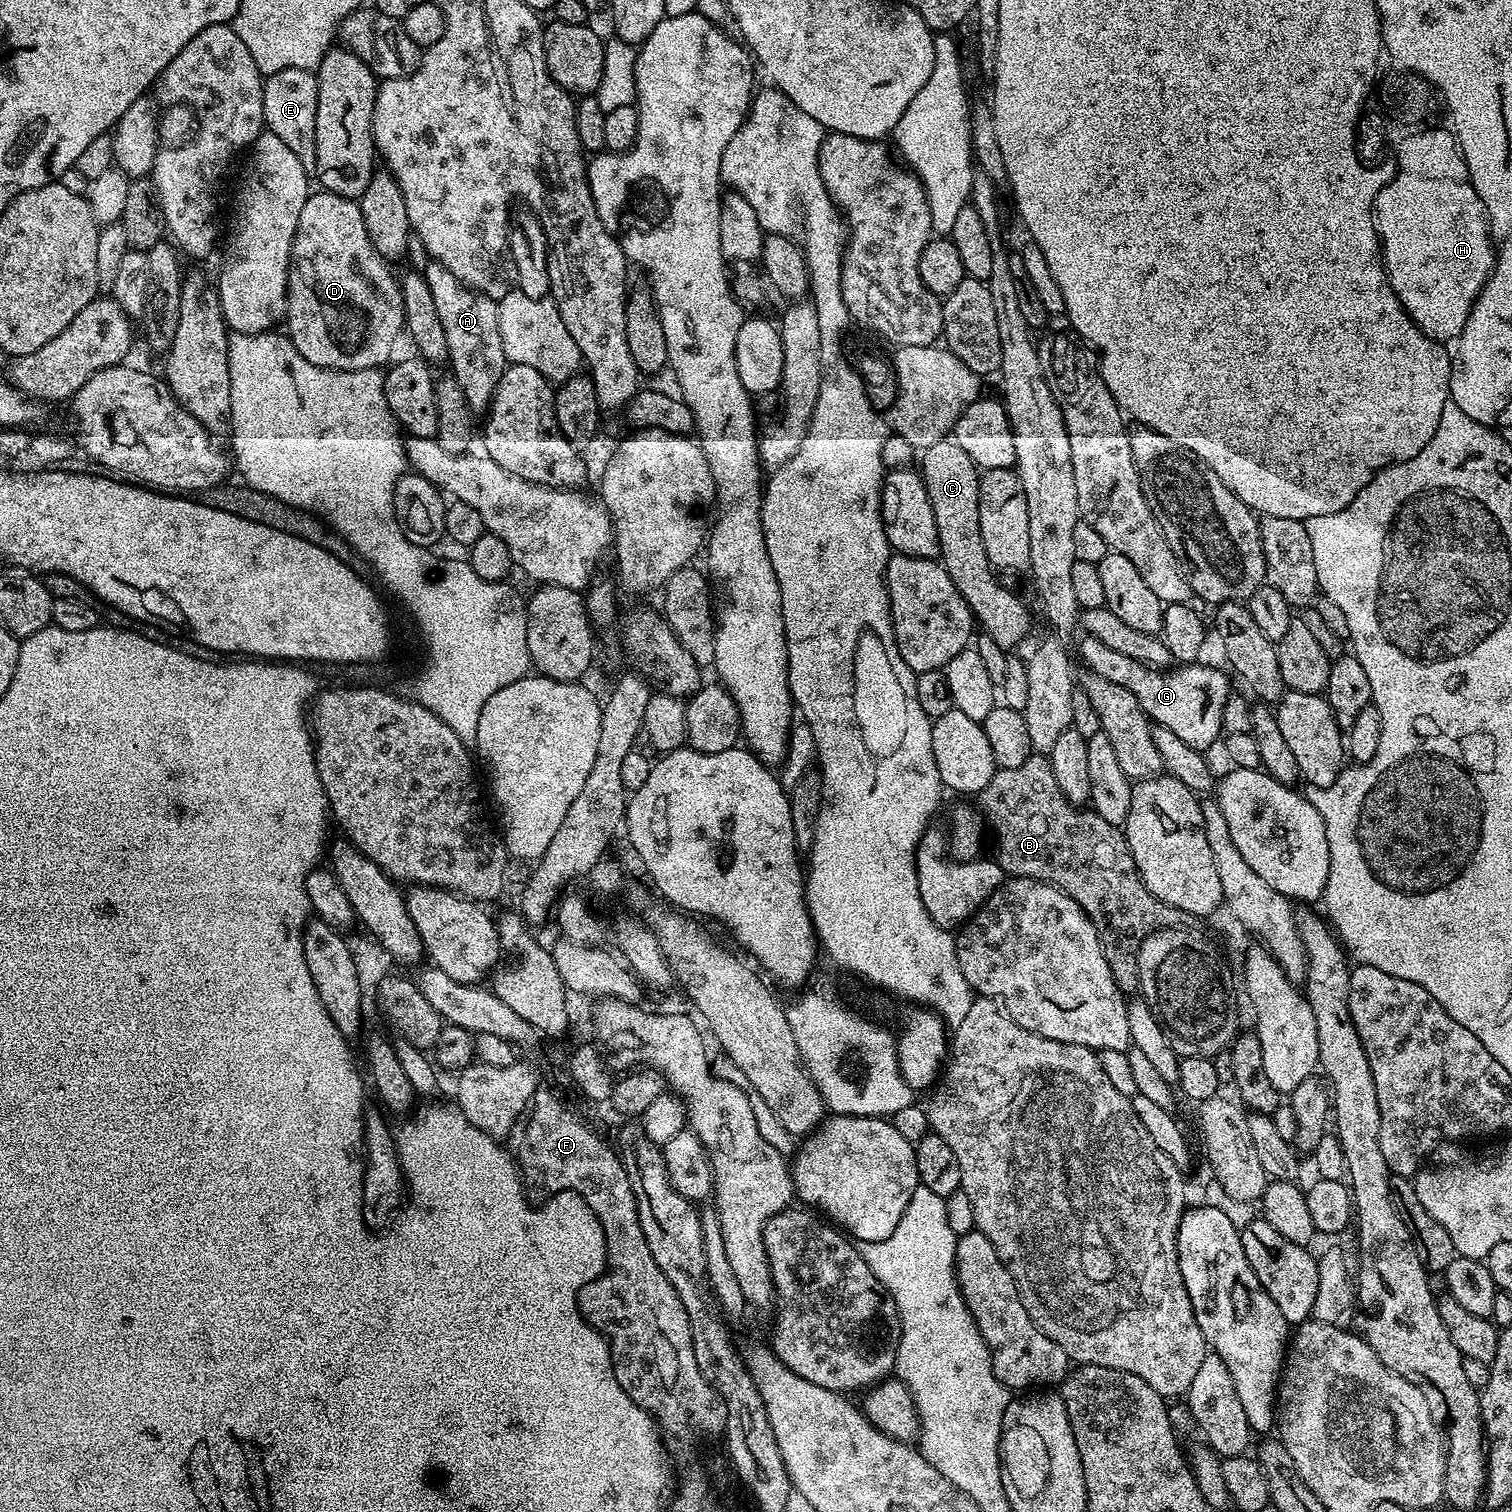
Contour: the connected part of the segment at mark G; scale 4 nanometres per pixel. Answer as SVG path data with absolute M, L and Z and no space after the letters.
M1085 635L1080 644L1080 660L1089 672L1123 686L1138 698L1142 710L1153 724L1166 726L1166 730L1178 734L1186 746L1194 746L1208 750L1212 743L1221 739L1222 706L1226 706L1226 698L1230 694L1228 688L1229 673L1223 667L1211 668L1205 662L1193 662L1171 670L1151 668L1142 662L1134 662L1126 654L1118 654L1118 650L1110 650L1110 646L1102 646L1098 638Z

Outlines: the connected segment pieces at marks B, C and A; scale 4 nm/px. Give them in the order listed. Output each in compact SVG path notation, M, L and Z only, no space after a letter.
M1044 754L1026 758L1026 762L1022 762L1022 766L1015 770L997 768L990 782L986 782L986 786L978 793L978 800L980 815L984 817L991 835L992 832L996 835L994 859L1000 869L1012 878L1021 876L1053 884L1055 888L1074 898L1074 902L1082 906L1082 910L1098 930L1100 945L1106 954L1106 962L1110 962L1110 974L1114 974L1114 982L1121 992L1135 993L1140 987L1138 950L1144 939L1159 928L1185 927L1190 917L1188 913L1162 902L1154 894L1150 894L1150 890L1146 890L1123 831L1117 825L1098 818L1096 812L1081 810L1077 805L1071 804L1066 794L1062 794L1058 781L1054 779L1054 770Z
M948 438L923 449L921 456L920 473L938 526L939 559L967 602L973 619L983 627L983 633L1005 651L1011 651L1027 636L1032 618L1025 604L995 578L995 569L984 548L979 524L979 469L970 456Z
M435 262L429 265L429 268L423 269L423 274L430 286L430 294L434 294L434 307L438 310L438 318L446 334L450 374L455 377L458 386L462 386L462 394L466 394L468 411L473 414L487 413L506 367L497 301L467 288L462 281L454 278L454 274L450 274L450 270L446 270L446 266Z

